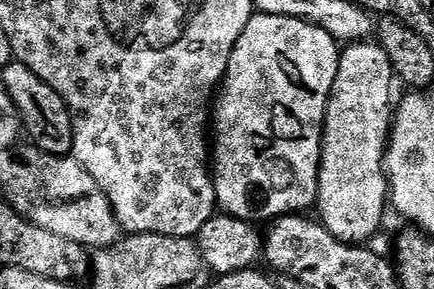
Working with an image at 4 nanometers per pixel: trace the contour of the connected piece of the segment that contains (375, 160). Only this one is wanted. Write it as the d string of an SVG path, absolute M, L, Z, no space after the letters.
M351 42L340 51L337 78L333 82L333 90L327 99L323 123L317 220L325 230L329 230L329 234L333 234L333 238L346 244L366 245L367 239L382 226L383 211L388 211L389 208L385 157L393 123L391 80L393 81L393 71L390 58L380 43Z

